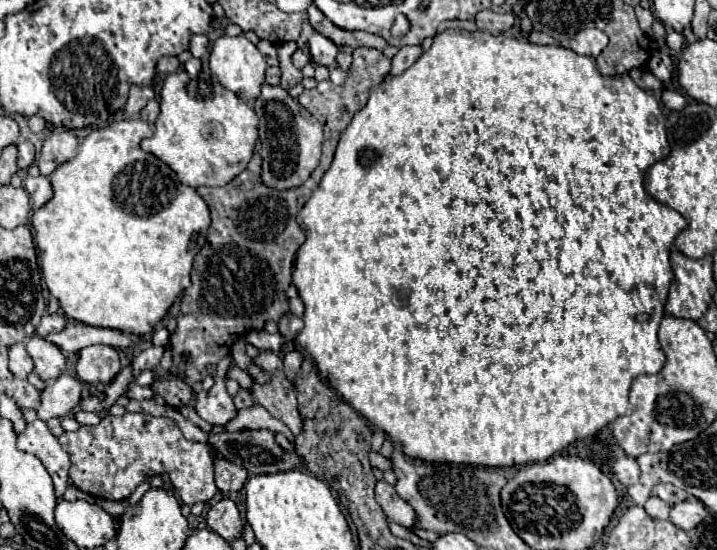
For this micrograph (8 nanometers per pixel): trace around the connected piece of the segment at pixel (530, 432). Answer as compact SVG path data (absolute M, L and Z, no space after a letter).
M446 29L444 33L434 37L434 43L428 51L422 53L422 57L406 69L402 75L386 77L380 85L370 89L370 99L364 109L360 109L350 125L342 131L334 161L330 169L324 173L320 185L314 189L312 197L306 201L306 205L300 211L302 227L306 231L306 241L296 253L296 265L292 273L292 283L298 287L300 299L304 301L304 329L298 333L296 341L314 357L318 373L322 379L326 379L346 403L350 403L360 415L364 415L370 423L380 427L390 435L394 443L400 443L404 447L404 455L412 459L422 461L436 461L436 463L468 463L468 465L482 465L482 467L512 467L512 465L526 465L526 463L544 463L554 453L562 451L570 443L578 439L592 437L602 427L606 427L616 417L622 417L628 413L628 389L634 377L642 373L660 373L666 357L658 343L658 325L664 317L664 303L668 299L668 289L674 279L674 271L670 267L668 255L670 247L680 231L688 227L686 219L670 209L668 205L662 205L660 201L652 199L644 191L644 173L660 159L668 157L670 145L666 139L664 129L664 115L660 109L660 103L654 95L640 89L628 75L614 75L604 77L596 69L596 63L592 57L582 57L574 53L572 49L560 47L560 45L534 45L524 39L514 39L506 35L490 35L486 31L462 31L462 29Z

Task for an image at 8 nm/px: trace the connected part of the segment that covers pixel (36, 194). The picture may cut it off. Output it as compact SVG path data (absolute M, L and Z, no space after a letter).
M28 175L24 179L24 189L30 193L30 199L32 199L32 207L34 209L40 209L52 197L50 181L46 177L42 177L42 175L36 175L36 177L30 177Z

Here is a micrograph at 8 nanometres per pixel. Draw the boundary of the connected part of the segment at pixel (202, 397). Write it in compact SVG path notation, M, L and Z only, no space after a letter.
M227 354L218 364L218 379L214 383L214 387L210 391L198 391L196 399L196 413L212 423L212 425L220 425L224 427L228 421L232 421L236 417L236 407L232 403L232 397L226 393L226 374L232 362L232 357Z

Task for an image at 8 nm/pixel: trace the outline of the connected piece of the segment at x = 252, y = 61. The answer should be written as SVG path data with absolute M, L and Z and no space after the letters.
M222 35L212 45L210 71L218 77L222 87L234 91L242 101L254 101L260 95L260 87L264 83L266 61L264 61L262 53L256 49L256 45L252 45L244 35L238 35L238 37Z

